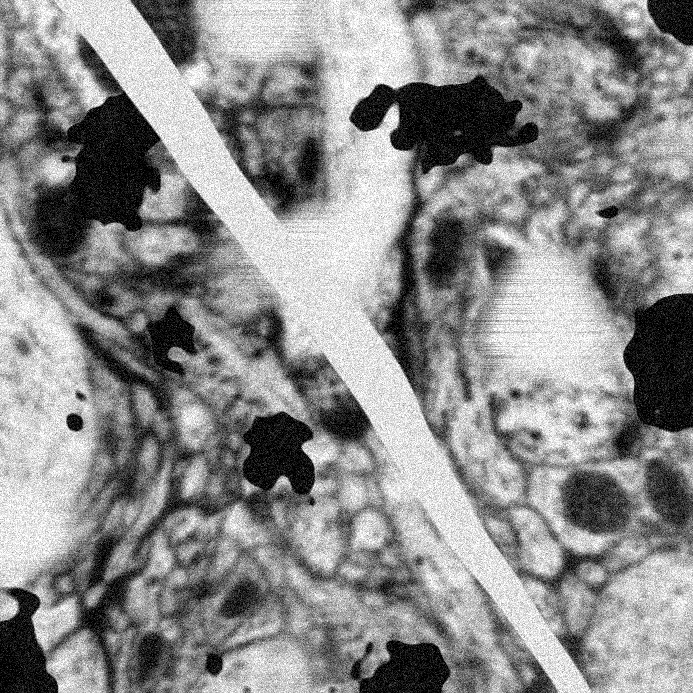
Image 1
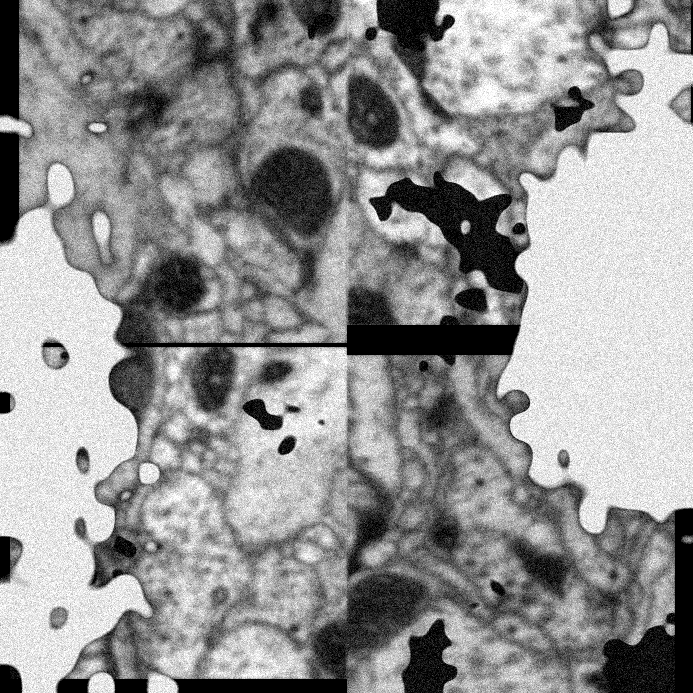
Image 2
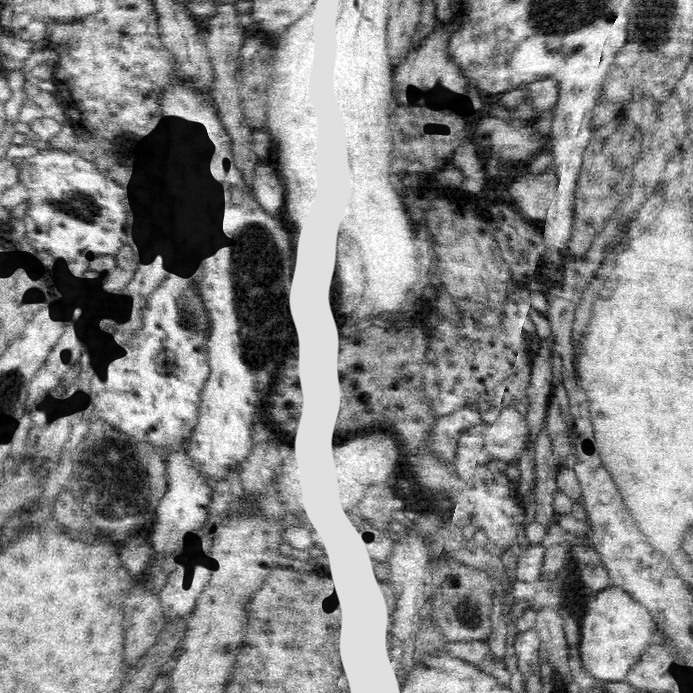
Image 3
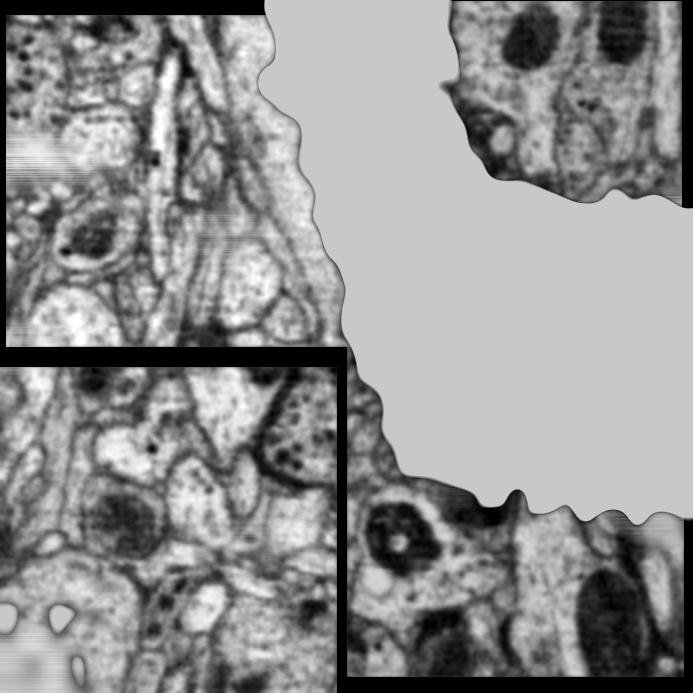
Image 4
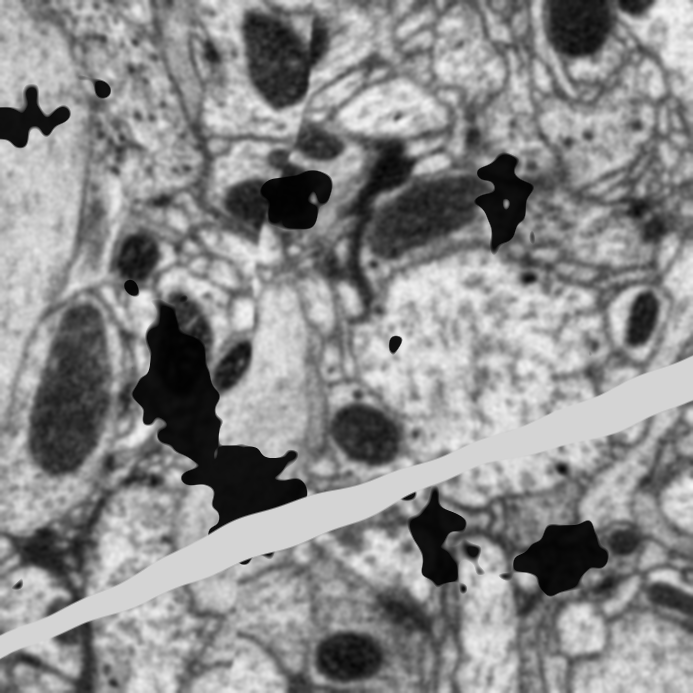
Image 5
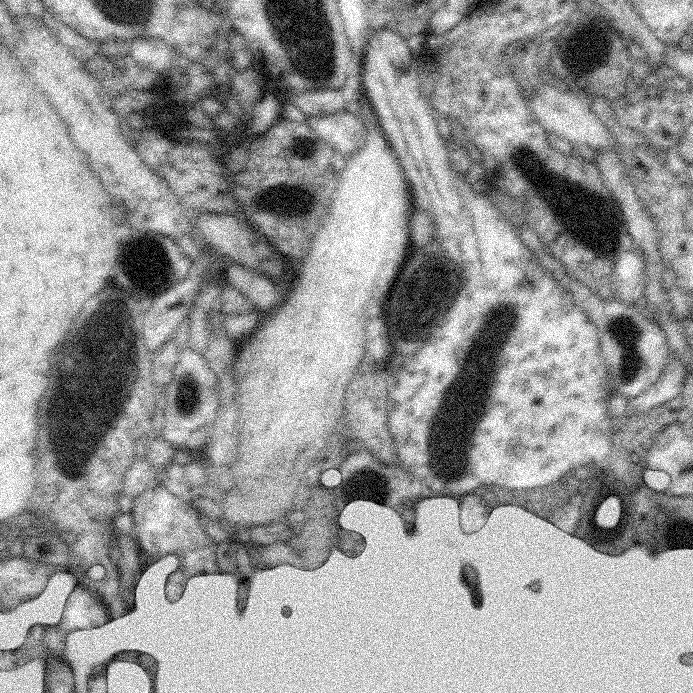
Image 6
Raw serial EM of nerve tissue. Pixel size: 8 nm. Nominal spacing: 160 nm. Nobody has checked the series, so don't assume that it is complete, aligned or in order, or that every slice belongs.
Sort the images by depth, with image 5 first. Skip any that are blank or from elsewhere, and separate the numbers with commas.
5, 2, 6, 1, 3, 4

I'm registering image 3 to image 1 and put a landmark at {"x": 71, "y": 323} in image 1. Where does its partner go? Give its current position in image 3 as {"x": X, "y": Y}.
{"x": 585, "y": 331}

